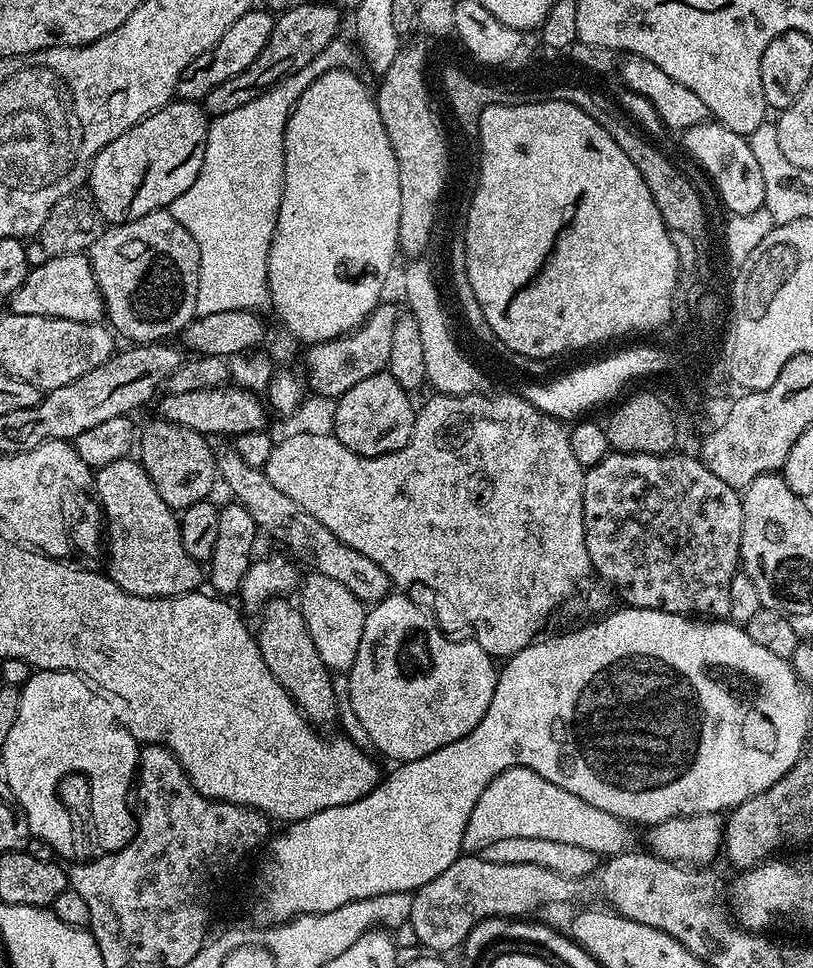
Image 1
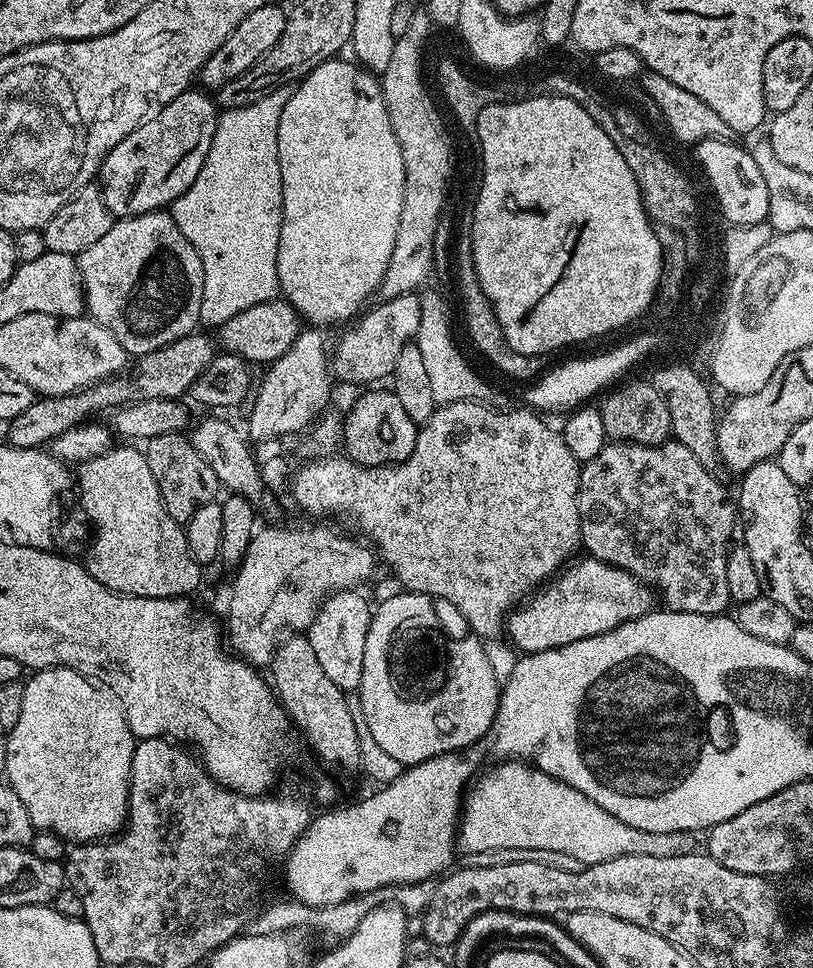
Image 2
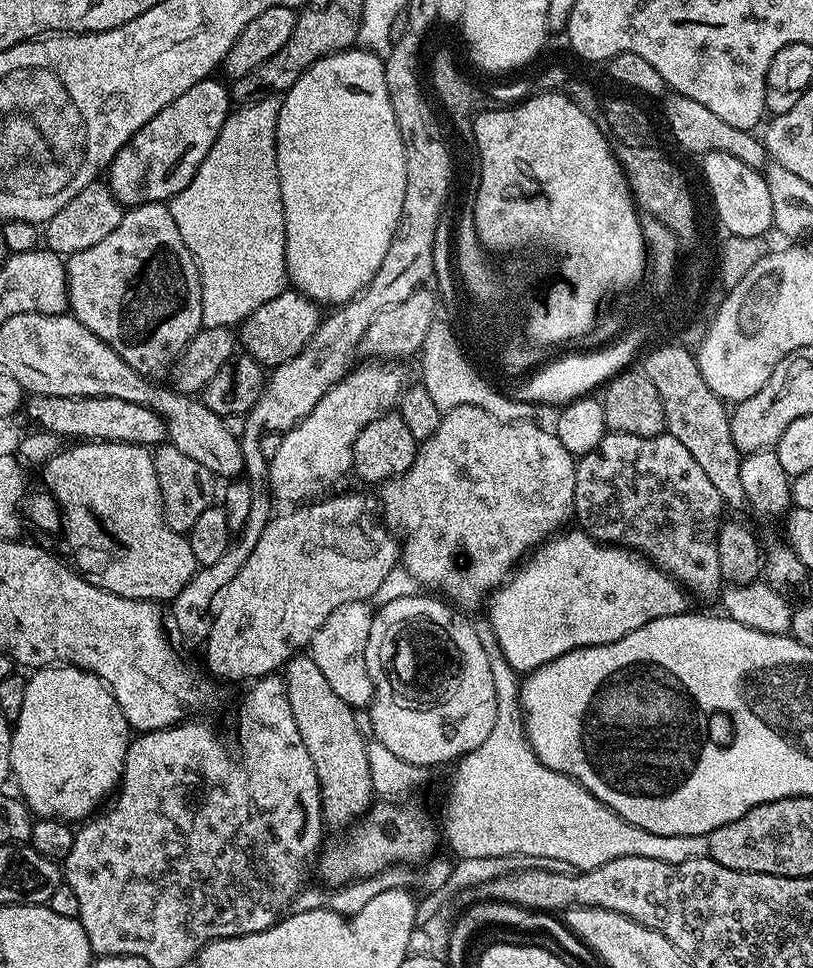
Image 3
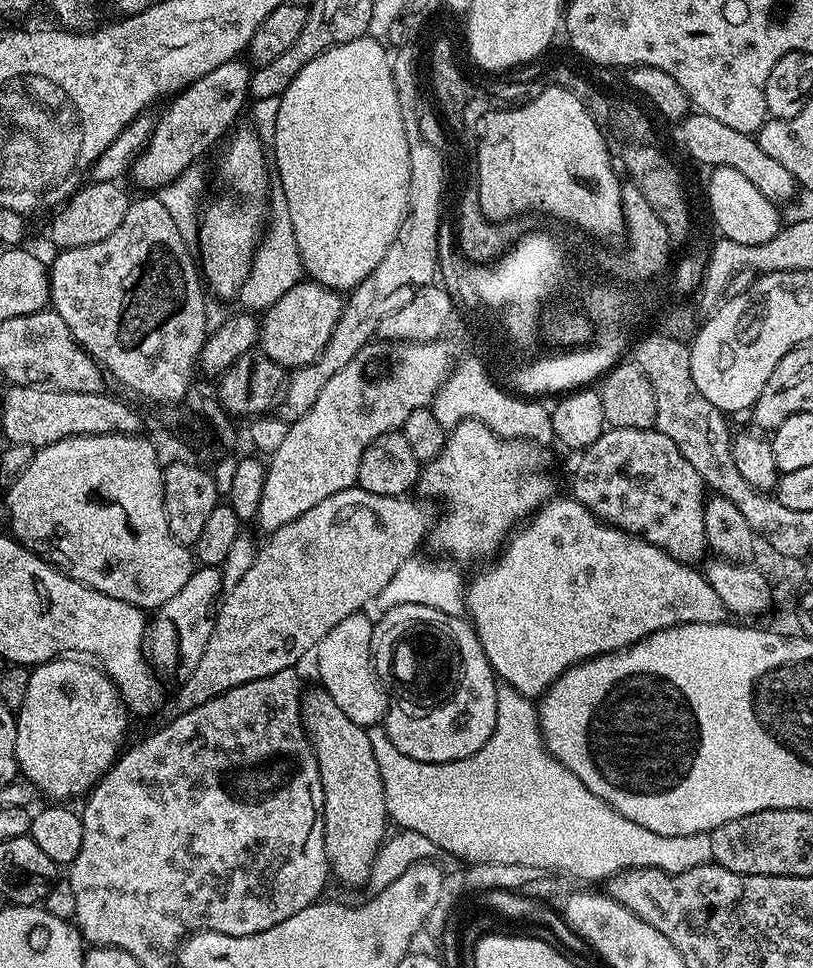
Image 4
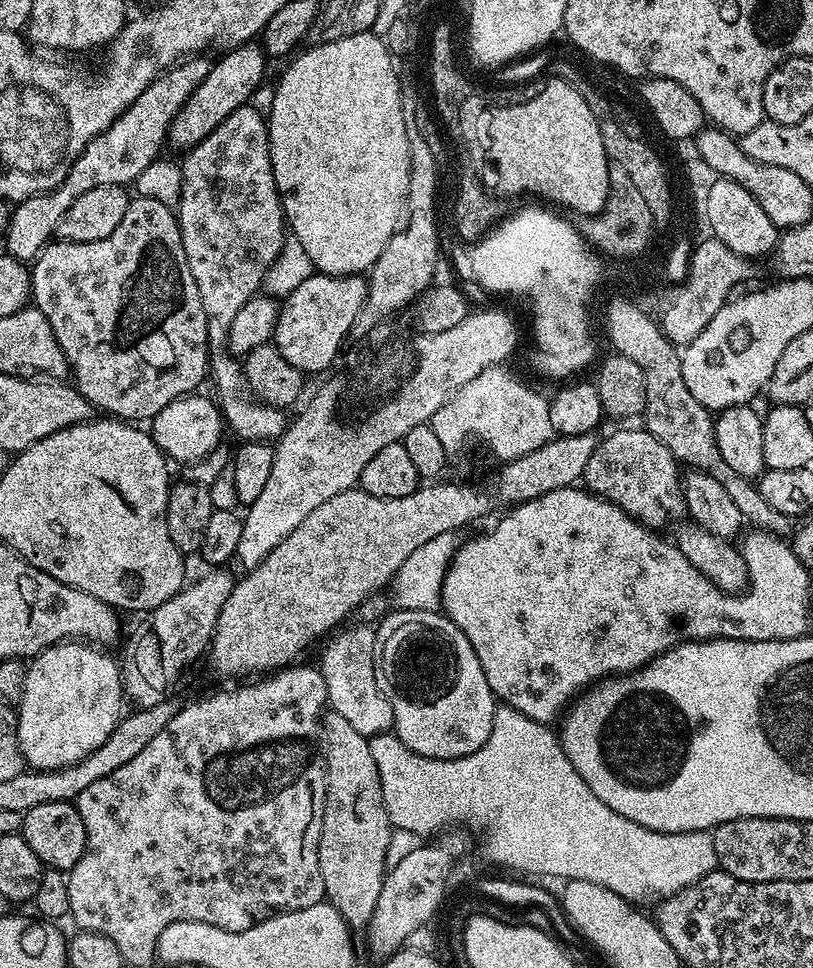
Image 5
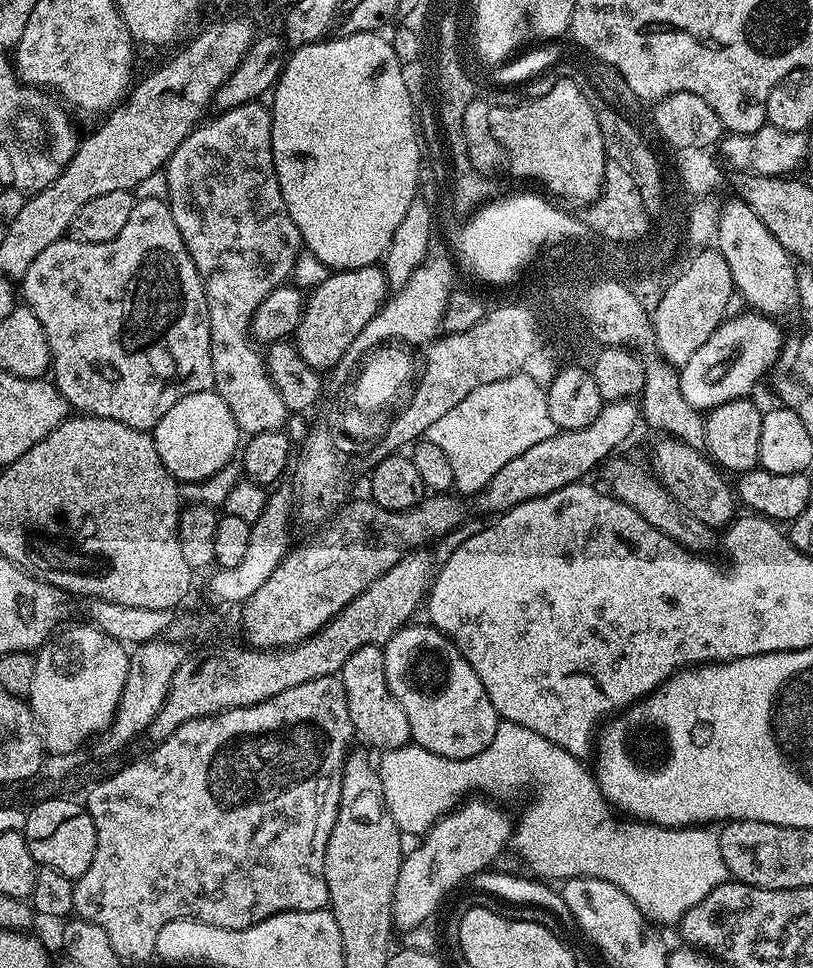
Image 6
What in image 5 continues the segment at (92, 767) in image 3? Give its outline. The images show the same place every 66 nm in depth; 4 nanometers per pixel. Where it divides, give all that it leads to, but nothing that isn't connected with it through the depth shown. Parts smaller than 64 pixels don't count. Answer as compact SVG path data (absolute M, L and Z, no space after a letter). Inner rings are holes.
M65 642L62 644L51 644L46 650L42 650L36 656L31 657L28 664L28 673L26 674L26 686L22 690L22 698L18 702L18 719L16 721L16 729L20 738L20 752L23 753L29 769L53 772L56 768L66 768L71 764L78 764L90 754L94 754L114 734L118 722L122 719L122 713L125 711L123 708L124 704L126 705L126 697L121 665L119 663L116 665L115 658L108 652L111 651L105 650L103 647L91 642Z

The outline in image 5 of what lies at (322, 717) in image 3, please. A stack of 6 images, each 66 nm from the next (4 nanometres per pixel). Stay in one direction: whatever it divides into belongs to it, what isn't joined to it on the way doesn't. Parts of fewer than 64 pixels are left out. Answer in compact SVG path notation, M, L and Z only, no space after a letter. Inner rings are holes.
M329 711L322 721L322 744L328 785L322 834L318 842L318 866L322 870L324 895L327 903L336 909L336 913L342 914L349 928L364 930L372 923L372 915L382 894L386 869L389 867L388 848L392 845L394 829L382 802L378 762L374 762L374 754L370 754L369 737L358 734L358 730L354 730L354 726L350 726L350 722L346 722L346 718L342 718L337 712Z

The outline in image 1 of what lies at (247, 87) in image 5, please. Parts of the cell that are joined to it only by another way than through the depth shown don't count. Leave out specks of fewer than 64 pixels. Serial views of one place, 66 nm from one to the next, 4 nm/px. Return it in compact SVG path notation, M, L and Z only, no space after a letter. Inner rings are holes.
M176 98L165 108L152 112L139 124L126 130L126 134L118 134L114 142L102 146L102 150L98 150L98 154L88 167L86 181L87 191L98 206L100 217L109 225L125 224L151 212L167 209L174 202L174 198L186 194L186 190L194 186L194 178L198 178L198 170L202 170L209 123L210 117L199 103Z

